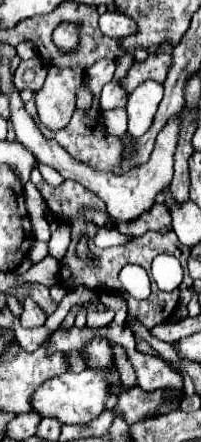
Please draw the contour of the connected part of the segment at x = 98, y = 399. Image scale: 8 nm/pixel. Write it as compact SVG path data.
M86 367L80 373L64 373L42 383L32 395L32 407L42 417L56 417L60 423L88 423L104 411L104 399L108 399L108 379L104 379L104 371L88 371Z

